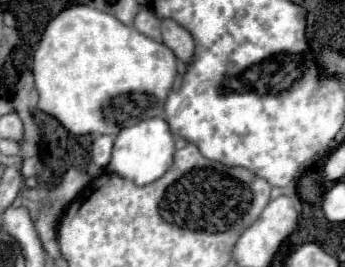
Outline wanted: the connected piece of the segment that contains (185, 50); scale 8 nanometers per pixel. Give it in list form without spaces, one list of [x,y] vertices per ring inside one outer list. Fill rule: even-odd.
[[[161,19],[161,33],[163,43],[175,53],[175,57],[179,57],[181,61],[185,61],[185,65],[189,65],[195,49],[191,33],[181,25],[177,25],[173,19]]]

